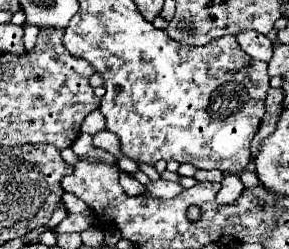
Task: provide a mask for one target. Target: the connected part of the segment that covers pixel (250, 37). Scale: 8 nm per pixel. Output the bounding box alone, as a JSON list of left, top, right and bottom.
[235,29,273,61]

